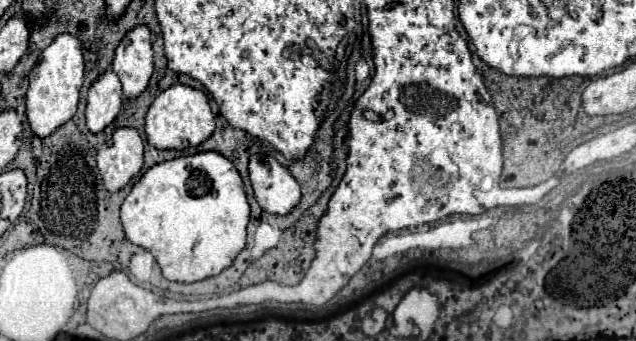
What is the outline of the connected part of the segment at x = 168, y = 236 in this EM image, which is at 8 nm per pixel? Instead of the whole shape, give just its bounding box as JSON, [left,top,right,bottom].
[121,152,249,282]

